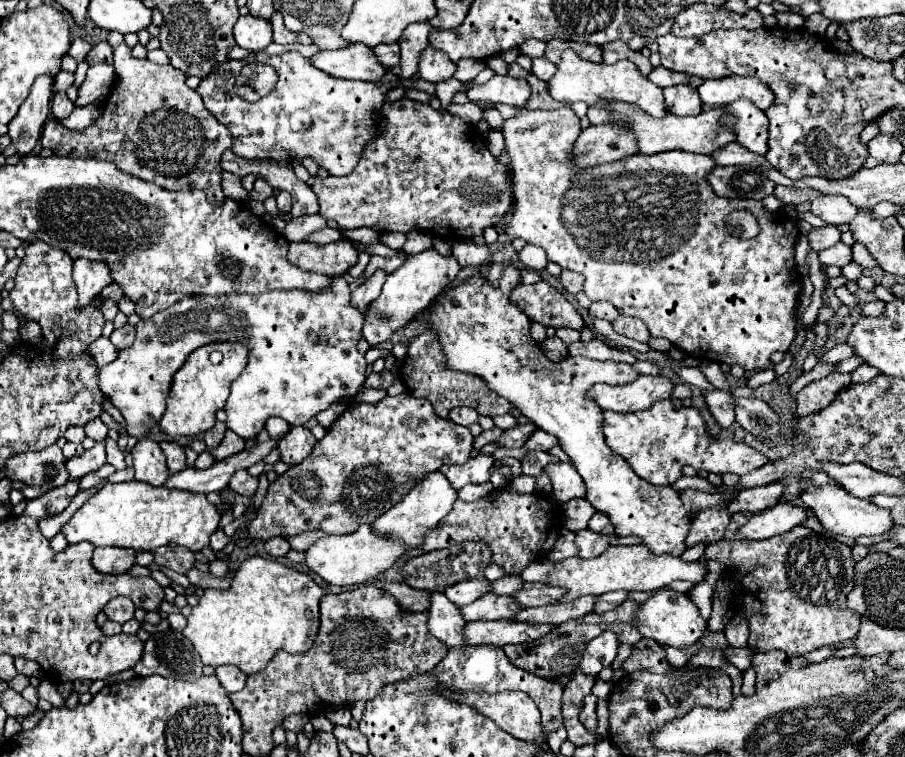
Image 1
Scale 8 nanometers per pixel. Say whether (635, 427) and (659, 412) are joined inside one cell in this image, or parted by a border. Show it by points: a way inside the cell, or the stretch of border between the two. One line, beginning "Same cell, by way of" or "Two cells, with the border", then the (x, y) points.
Same cell, by way of (659, 418)

